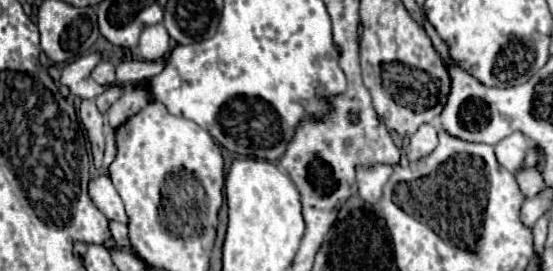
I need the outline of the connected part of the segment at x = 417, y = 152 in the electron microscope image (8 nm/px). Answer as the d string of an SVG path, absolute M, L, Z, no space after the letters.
M423 123L423 127L419 127L411 135L409 145L405 147L405 155L409 161L417 161L421 157L427 157L435 147L437 147L437 129L431 123Z

